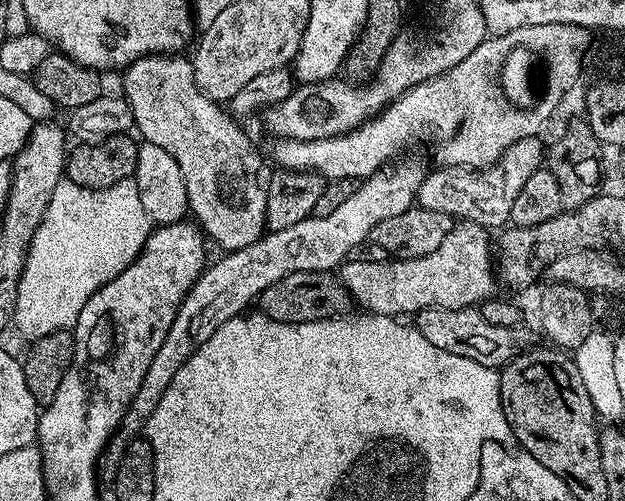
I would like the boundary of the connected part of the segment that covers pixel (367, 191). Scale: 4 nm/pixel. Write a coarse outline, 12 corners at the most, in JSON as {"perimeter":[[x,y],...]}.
{"perimeter":[[425,168],[377,171],[333,214],[211,262],[105,449],[118,465],[173,374],[289,274],[338,269],[416,203]]}

